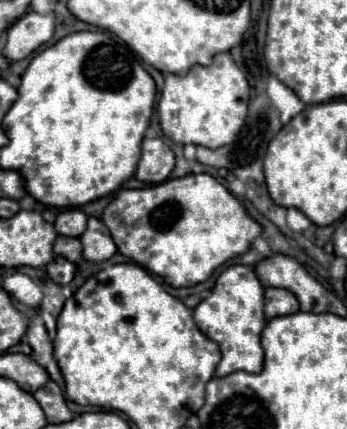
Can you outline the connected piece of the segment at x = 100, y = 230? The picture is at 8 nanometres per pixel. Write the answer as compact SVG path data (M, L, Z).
M89 217L87 229L79 237L79 241L83 245L83 257L87 261L99 263L99 261L109 259L117 251L115 243L111 239L111 233L107 233L107 227L97 217Z

